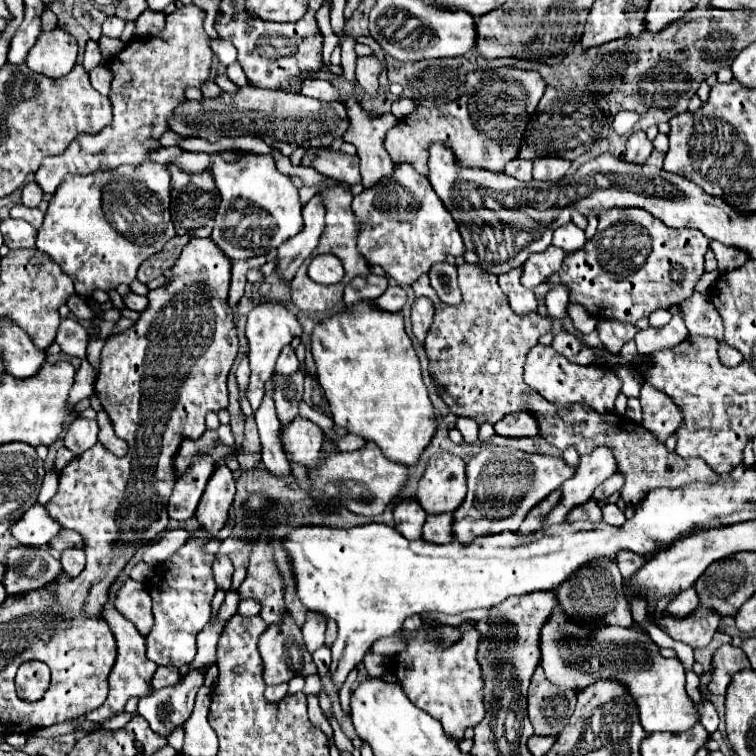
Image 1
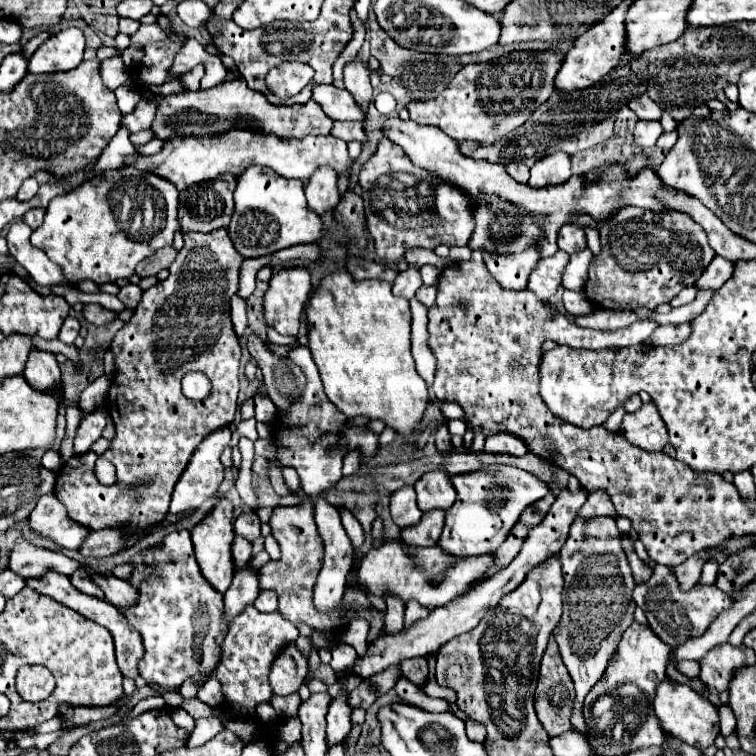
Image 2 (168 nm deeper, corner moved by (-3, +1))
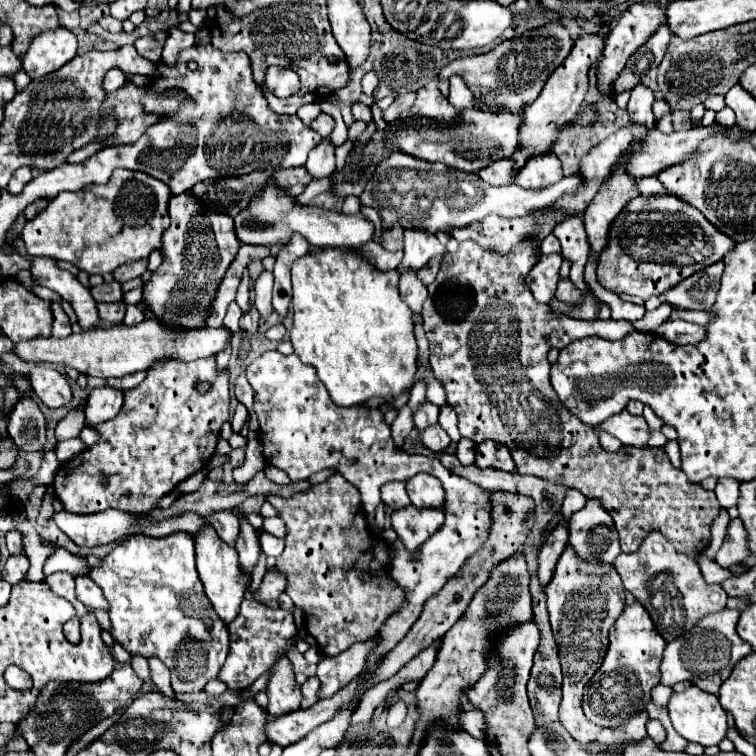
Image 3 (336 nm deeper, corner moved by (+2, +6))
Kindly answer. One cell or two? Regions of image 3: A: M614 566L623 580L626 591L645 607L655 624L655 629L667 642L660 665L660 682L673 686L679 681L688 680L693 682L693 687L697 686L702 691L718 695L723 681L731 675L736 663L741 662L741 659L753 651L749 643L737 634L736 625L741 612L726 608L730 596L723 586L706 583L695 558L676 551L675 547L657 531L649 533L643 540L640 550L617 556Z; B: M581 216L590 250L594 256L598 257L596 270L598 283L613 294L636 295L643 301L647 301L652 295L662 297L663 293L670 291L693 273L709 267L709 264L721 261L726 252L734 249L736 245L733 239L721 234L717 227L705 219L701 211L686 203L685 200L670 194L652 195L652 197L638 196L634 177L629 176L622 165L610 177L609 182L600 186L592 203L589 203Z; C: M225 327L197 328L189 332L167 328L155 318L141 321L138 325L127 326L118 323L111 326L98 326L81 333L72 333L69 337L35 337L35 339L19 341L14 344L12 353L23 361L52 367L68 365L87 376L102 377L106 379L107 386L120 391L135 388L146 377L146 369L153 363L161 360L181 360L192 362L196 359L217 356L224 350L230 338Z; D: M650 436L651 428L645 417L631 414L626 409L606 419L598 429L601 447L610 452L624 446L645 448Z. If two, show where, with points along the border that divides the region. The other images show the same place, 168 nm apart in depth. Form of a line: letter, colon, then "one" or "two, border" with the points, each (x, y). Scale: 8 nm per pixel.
A: two, border (725, 608), (708, 613), (691, 629), (667, 642)
B: two, border (637, 196), (609, 224), (607, 237), (598, 257)
C: two, border (145, 372), (138, 370), (122, 376), (109, 376), (106, 379)
D: two, border (599, 429), (607, 430), (623, 446)

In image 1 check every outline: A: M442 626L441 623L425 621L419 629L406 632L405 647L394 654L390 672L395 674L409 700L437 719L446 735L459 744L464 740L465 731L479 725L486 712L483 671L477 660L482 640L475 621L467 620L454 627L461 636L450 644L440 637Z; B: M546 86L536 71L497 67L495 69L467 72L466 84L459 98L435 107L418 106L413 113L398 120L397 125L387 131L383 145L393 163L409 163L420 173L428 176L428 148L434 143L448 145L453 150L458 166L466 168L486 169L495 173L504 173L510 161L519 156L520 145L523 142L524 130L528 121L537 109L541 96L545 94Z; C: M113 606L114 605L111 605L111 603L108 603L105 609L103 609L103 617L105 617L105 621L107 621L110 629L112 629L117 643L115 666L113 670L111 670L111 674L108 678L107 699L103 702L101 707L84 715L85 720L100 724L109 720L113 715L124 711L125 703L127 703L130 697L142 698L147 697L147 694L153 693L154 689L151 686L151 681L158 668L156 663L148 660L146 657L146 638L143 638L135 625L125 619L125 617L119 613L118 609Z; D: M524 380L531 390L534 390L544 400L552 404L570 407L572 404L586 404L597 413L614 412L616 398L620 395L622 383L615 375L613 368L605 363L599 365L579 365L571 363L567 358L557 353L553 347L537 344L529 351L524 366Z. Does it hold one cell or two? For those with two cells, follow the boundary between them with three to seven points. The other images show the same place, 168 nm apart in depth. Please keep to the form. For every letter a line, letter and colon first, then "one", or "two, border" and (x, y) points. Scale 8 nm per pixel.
A: one
B: one
C: one
D: one

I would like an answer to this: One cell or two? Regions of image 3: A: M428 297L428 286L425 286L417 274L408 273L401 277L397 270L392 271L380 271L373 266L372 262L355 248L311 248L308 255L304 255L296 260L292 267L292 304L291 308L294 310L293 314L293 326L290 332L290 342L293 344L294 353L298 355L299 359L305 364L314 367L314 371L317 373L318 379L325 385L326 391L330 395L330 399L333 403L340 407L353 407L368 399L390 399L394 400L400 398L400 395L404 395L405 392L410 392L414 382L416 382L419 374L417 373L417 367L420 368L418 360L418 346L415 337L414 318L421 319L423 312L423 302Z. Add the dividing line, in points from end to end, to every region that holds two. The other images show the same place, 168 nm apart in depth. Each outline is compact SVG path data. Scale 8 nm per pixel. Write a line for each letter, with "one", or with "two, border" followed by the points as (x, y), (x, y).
A: two, border (401, 277), (398, 281), (399, 296), (414, 317)

